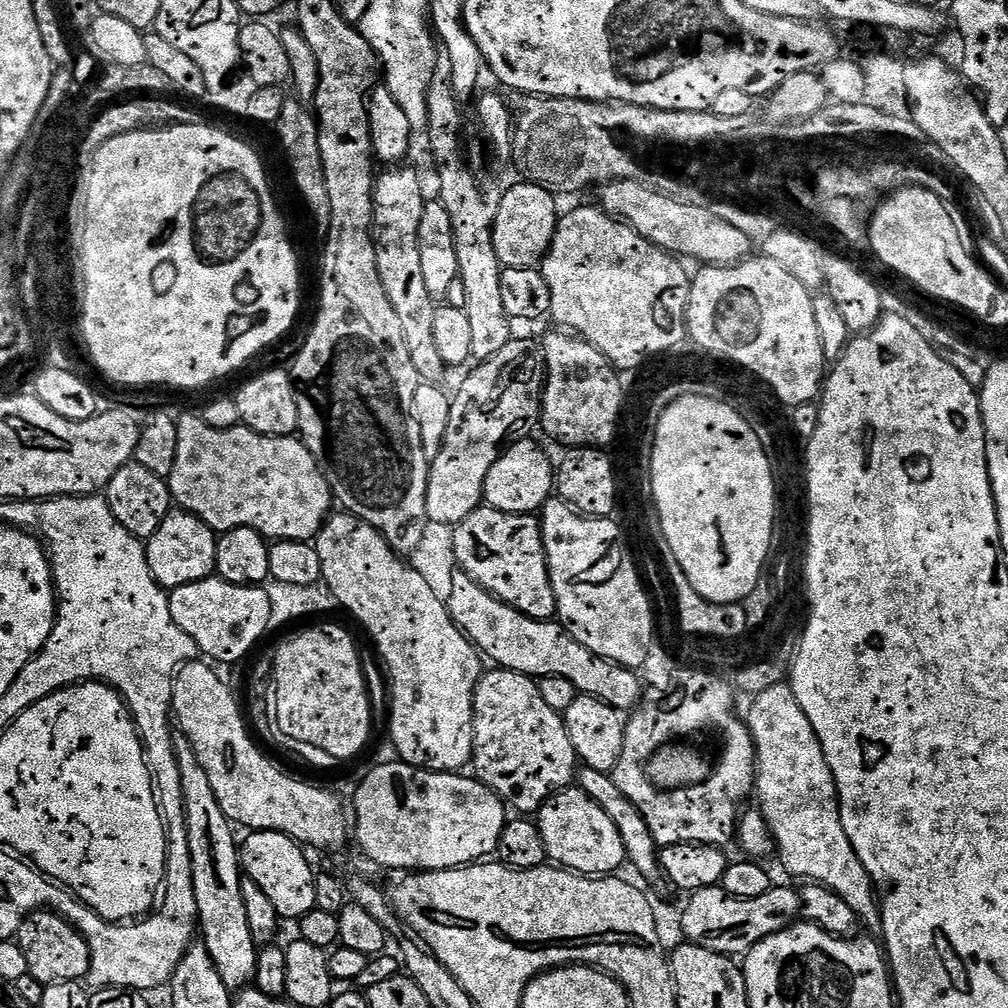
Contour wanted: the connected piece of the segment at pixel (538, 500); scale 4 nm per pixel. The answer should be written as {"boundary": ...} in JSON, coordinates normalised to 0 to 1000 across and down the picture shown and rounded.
{"boundary":[[[521,435],[505,440],[494,458],[486,462],[486,470],[480,475],[479,499],[485,504],[499,508],[532,510],[539,505],[541,498],[549,495],[553,469],[544,452],[531,440],[531,436]]]}

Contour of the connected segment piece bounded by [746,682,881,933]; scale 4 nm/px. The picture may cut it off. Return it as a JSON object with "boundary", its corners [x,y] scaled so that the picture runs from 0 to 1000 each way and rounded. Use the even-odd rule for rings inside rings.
{"boundary":[[[779,677],[772,681],[764,681],[764,685],[756,685],[756,688],[745,691],[740,709],[740,717],[746,734],[750,738],[750,780],[749,789],[754,789],[755,798],[752,805],[760,812],[760,819],[768,834],[769,844],[774,845],[774,853],[778,861],[794,875],[805,875],[819,879],[843,903],[847,903],[850,914],[857,917],[863,924],[872,926],[873,899],[871,886],[865,876],[859,859],[847,847],[847,839],[843,839],[843,831],[839,831],[839,823],[835,823],[833,811],[833,792],[829,777],[825,771],[823,760],[815,748],[815,740],[808,728],[808,720],[804,720],[804,712],[796,708],[796,700],[788,692],[785,678]]]}

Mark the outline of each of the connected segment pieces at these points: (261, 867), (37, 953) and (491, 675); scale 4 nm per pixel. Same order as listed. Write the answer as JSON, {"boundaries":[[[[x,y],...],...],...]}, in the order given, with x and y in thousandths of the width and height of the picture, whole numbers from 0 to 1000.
{"boundaries":[[[[250,823],[241,830],[237,838],[238,859],[241,868],[247,873],[256,875],[256,879],[272,895],[272,903],[276,903],[279,914],[298,914],[301,909],[312,903],[313,873],[314,866],[310,863],[310,857],[306,854],[307,846],[290,830],[269,823]]],[[[51,903],[34,904],[24,912],[18,926],[18,944],[28,960],[28,966],[46,978],[82,973],[91,953],[89,938],[83,928],[69,914]]],[[[487,666],[477,670],[472,682],[467,761],[472,762],[471,773],[494,787],[505,803],[532,808],[542,795],[572,773],[573,751],[559,709],[542,700],[529,672]]]]}

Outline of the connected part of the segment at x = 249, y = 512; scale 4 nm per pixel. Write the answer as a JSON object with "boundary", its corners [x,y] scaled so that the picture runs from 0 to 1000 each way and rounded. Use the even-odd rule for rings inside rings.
{"boundary":[[[201,412],[179,413],[177,423],[177,454],[173,454],[173,466],[165,473],[172,497],[182,507],[192,510],[210,523],[211,528],[221,530],[233,524],[250,524],[267,537],[313,537],[331,504],[329,484],[323,478],[312,450],[293,432],[261,433],[241,423],[213,425],[203,419]]]}

